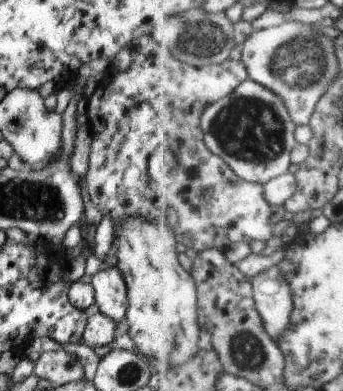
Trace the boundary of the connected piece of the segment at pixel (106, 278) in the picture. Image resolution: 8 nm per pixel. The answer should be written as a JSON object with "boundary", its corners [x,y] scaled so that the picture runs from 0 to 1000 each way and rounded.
{"boundary":[[[332,673],[297,680],[268,706],[262,726],[274,739],[274,777],[289,785],[292,803],[324,813],[335,826],[364,816],[370,795],[370,737],[359,701],[338,685]]]}

